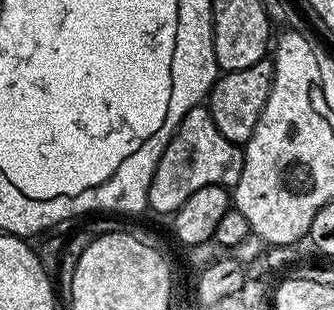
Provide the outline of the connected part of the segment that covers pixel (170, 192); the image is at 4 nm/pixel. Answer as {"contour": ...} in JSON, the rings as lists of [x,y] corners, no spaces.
{"contour":[[[207,105],[195,106],[186,112],[186,116],[182,116],[154,168],[148,189],[148,205],[160,214],[175,215],[176,209],[186,204],[186,200],[190,200],[198,188],[235,187],[236,181],[242,176],[243,167],[243,149],[218,132],[218,124],[214,124],[214,116],[208,111]]]}

